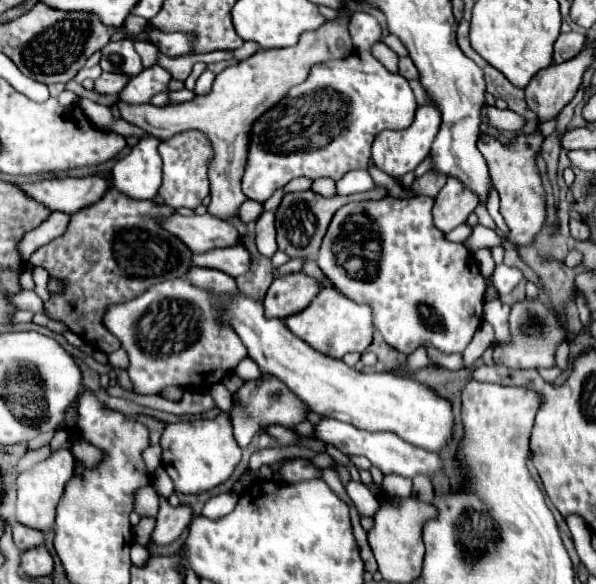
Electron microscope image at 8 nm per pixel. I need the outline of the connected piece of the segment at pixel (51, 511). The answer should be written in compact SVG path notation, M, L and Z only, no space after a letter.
M56 450L44 462L18 476L18 498L16 498L16 520L36 530L50 530L56 520L56 506L64 494L66 482L74 476L74 456L70 450Z

